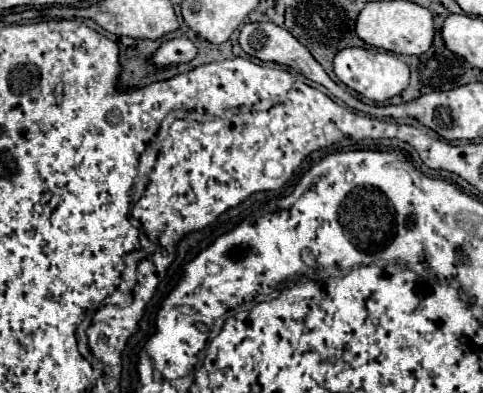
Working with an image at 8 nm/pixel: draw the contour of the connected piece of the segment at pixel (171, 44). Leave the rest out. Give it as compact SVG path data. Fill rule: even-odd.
M180 37L180 39L172 39L172 41L162 43L162 47L154 53L152 63L166 67L172 63L186 63L186 61L194 59L194 55L196 55L196 45L190 39Z

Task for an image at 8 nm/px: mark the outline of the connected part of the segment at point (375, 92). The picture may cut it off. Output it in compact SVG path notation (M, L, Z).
M362 47L342 49L334 57L334 73L350 89L354 89L356 93L360 93L362 97L372 99L372 101L386 101L386 99L402 93L408 87L408 79L410 79L408 65L402 63L396 55L392 55L388 51L362 49Z

